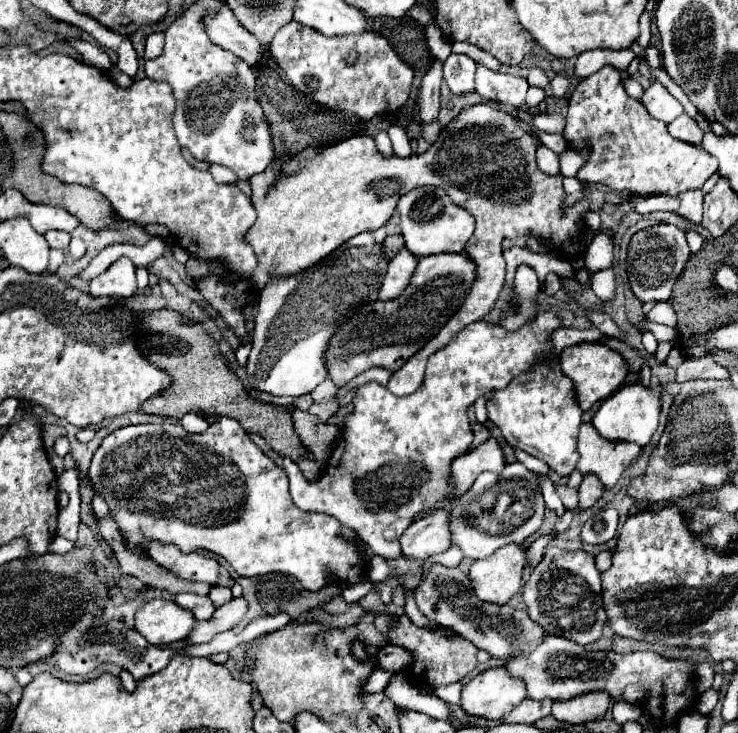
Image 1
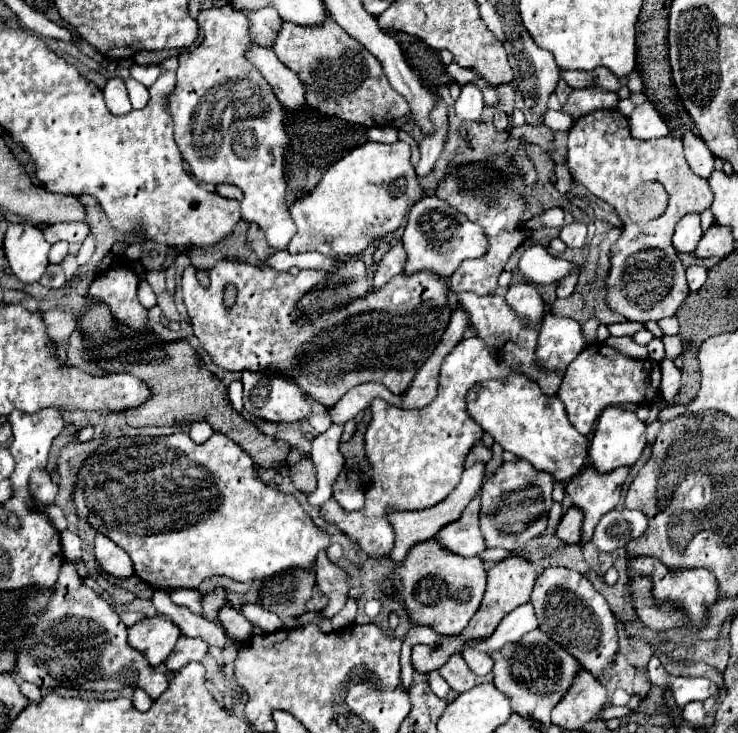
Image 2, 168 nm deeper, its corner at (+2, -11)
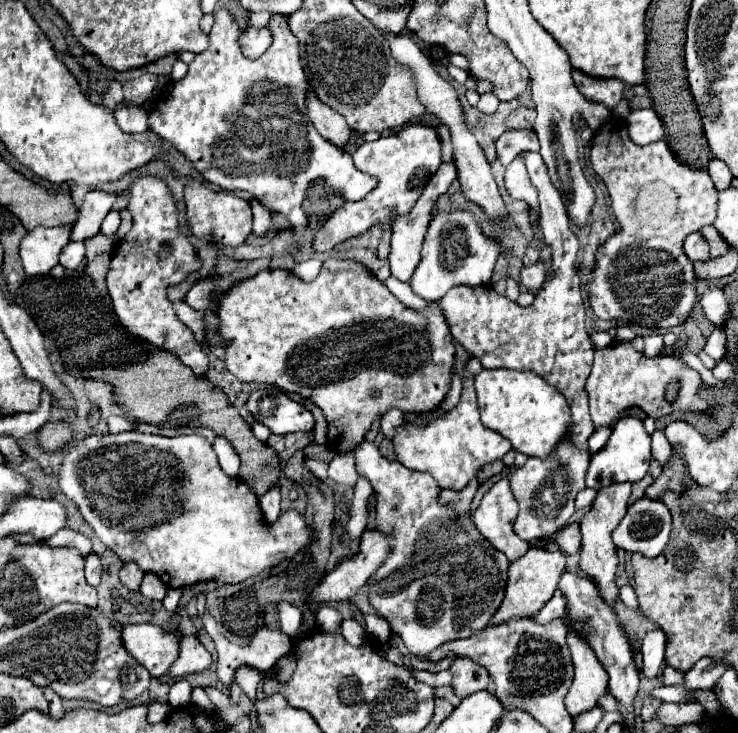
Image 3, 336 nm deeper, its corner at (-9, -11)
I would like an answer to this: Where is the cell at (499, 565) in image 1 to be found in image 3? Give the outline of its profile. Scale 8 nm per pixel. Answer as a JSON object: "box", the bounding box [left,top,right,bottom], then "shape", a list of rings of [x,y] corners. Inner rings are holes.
{"box":[490,546,566,626],"shape":[[[530,546],[530,550],[524,556],[510,562],[504,600],[502,600],[502,606],[498,608],[498,612],[492,616],[490,626],[504,624],[510,618],[528,618],[528,616],[536,614],[550,600],[550,596],[556,592],[556,584],[564,572],[564,568],[566,568],[566,554],[564,552],[560,552],[560,550],[548,552],[544,548]]]}

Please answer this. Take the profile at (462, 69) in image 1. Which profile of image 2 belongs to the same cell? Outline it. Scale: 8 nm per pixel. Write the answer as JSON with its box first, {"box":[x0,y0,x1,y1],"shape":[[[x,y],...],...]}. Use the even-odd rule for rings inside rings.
{"box":[455,84,483,120],"shape":[[[465,84],[461,96],[455,102],[455,112],[461,120],[477,120],[483,112],[483,94],[475,84]]]}

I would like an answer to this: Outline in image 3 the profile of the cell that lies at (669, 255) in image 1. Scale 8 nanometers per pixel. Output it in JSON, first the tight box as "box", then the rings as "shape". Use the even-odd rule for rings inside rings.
{"box":[588,121,718,328],"shape":[[[619,121],[606,122],[600,130],[600,134],[606,134],[606,138],[600,138],[596,136],[592,140],[592,150],[590,150],[590,162],[592,162],[592,168],[594,172],[602,178],[602,182],[606,184],[608,188],[608,194],[610,194],[610,200],[612,200],[612,210],[620,222],[620,232],[616,232],[614,236],[610,236],[602,248],[598,250],[598,256],[596,256],[596,270],[594,274],[588,278],[588,300],[590,300],[590,306],[594,310],[594,314],[602,320],[624,320],[624,322],[634,322],[634,324],[640,324],[640,326],[646,326],[646,328],[674,328],[674,326],[680,326],[692,312],[692,306],[696,302],[696,276],[694,276],[694,268],[692,268],[692,262],[688,260],[688,256],[684,254],[684,248],[682,248],[682,242],[684,238],[694,232],[694,230],[700,230],[708,224],[712,224],[716,220],[716,202],[718,202],[718,190],[716,186],[712,184],[708,172],[704,168],[692,168],[688,164],[682,164],[674,152],[668,148],[668,144],[664,140],[660,142],[654,142],[654,144],[648,144],[648,146],[638,146],[630,140],[626,128],[620,126]]]}

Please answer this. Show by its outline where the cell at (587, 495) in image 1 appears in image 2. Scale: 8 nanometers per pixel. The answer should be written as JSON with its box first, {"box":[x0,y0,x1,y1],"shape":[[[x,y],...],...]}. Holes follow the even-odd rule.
{"box":[557,508,583,544],"shape":[[[569,508],[557,526],[557,538],[565,544],[577,544],[581,540],[581,520],[583,512],[579,508]]]}

